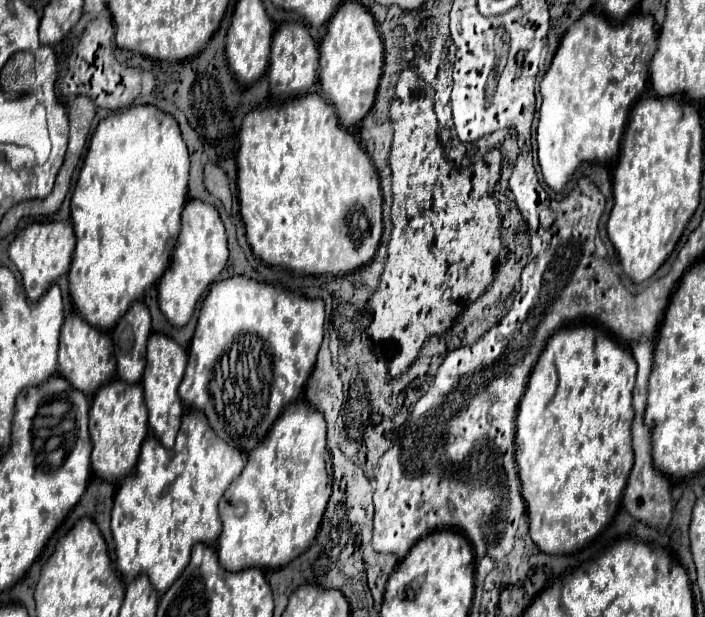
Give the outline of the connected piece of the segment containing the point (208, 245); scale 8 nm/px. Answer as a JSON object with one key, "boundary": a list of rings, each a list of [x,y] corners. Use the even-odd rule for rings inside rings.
{"boundary":[[[188,200],[182,212],[182,230],[174,254],[170,258],[170,266],[160,278],[160,288],[158,288],[160,310],[174,326],[184,326],[192,318],[196,302],[224,270],[226,260],[228,260],[228,238],[224,224],[218,216],[218,210],[206,202]]]}

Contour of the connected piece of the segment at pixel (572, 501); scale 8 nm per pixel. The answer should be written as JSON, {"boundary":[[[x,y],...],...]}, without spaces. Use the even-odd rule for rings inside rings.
{"boundary":[[[588,324],[556,330],[544,346],[516,418],[516,464],[522,496],[528,504],[530,534],[546,554],[572,554],[586,546],[614,518],[628,472],[634,464],[630,424],[634,418],[632,388],[636,362],[618,340]]]}

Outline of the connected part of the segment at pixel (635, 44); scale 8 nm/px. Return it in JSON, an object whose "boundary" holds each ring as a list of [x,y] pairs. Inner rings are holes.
{"boundary":[[[586,12],[562,36],[560,46],[550,62],[550,68],[540,84],[542,106],[538,112],[540,120],[536,130],[538,162],[544,174],[544,182],[552,190],[560,192],[582,162],[610,160],[618,154],[628,112],[646,84],[648,62],[652,60],[654,52],[656,52],[656,22],[652,14],[628,16],[624,20],[624,26],[612,26],[604,14]]]}

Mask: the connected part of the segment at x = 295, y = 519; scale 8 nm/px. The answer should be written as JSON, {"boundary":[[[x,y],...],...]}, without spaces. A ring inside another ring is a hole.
{"boundary":[[[292,402],[280,414],[276,424],[268,430],[264,440],[248,454],[246,466],[240,476],[228,486],[220,498],[218,512],[222,520],[222,532],[216,540],[220,564],[228,572],[240,572],[244,568],[282,568],[314,542],[328,498],[332,494],[332,456],[326,444],[324,416],[308,402]]]}

